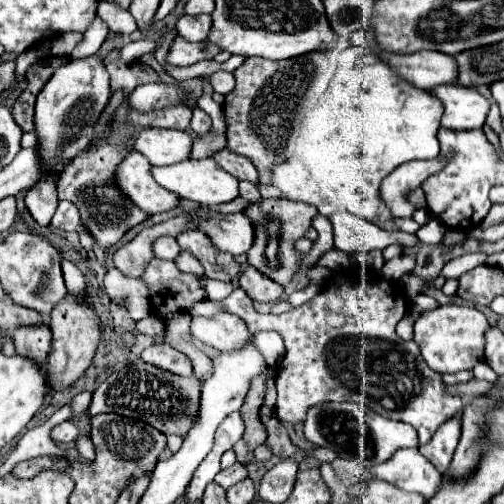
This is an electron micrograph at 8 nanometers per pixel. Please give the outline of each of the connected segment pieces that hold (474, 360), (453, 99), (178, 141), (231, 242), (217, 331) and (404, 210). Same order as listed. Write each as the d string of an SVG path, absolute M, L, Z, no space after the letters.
M441 305L435 311L421 313L415 321L415 343L421 349L427 365L439 373L457 373L457 371L473 371L477 363L483 361L483 335L487 333L489 321L487 317L475 309L465 305Z
M439 85L431 93L437 95L445 105L441 127L469 131L481 129L485 125L489 101L477 89L463 85Z
M149 127L139 133L135 149L143 153L151 165L173 165L189 159L191 143L193 139L187 131Z
M211 213L205 221L199 223L199 229L209 235L217 249L229 251L233 255L247 253L255 241L255 229L245 213Z
M233 313L195 317L191 321L191 335L195 341L217 351L239 351L247 345L247 341L251 341L245 321Z
M437 155L429 161L411 161L403 163L403 167L397 167L387 179L381 183L381 197L389 205L395 217L413 217L415 207L407 201L407 193L421 187L423 179L433 175L435 171L441 171L453 155Z

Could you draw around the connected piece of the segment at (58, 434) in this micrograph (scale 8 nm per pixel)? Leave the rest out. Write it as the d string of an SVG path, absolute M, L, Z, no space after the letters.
M63 421L51 429L51 439L55 443L73 443L77 439L77 425L73 421Z

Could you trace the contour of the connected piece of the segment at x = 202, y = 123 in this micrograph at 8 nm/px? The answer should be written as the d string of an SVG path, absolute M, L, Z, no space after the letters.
M197 107L197 109L193 111L193 119L191 119L189 129L191 129L195 135L207 133L207 131L211 129L211 119L209 119L209 115Z

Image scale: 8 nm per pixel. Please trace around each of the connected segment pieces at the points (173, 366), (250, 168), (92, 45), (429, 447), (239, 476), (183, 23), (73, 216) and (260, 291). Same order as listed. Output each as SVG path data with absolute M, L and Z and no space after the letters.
M155 343L153 347L145 349L141 353L141 359L145 363L151 363L151 365L155 365L159 369L165 369L165 371L171 371L175 375L187 375L189 373L187 355L183 355L181 351L173 349L167 343Z
M223 149L219 153L213 155L213 159L231 175L235 175L239 181L251 181L251 183L257 183L259 181L259 173L255 169L255 165L251 163L251 159L243 157L243 155L237 155L229 149Z
M95 17L91 21L91 27L87 27L87 31L83 31L83 39L71 53L71 59L85 59L85 57L95 55L99 51L101 43L107 39L107 33L109 33L109 27L99 17Z
M453 417L445 421L433 435L433 439L427 445L421 445L419 451L435 465L439 473L443 473L451 465L451 457L455 453L459 437L461 437L461 419Z
M235 463L235 465L229 467L227 471L219 471L219 473L215 475L215 483L217 483L217 485L223 485L225 489L229 489L229 487L233 487L235 483L239 483L239 481L243 481L243 479L247 479L247 477L249 477L249 475L247 475L245 465Z
M185 15L177 23L179 35L189 41L205 41L211 31L211 15Z
M59 201L59 207L51 219L51 225L61 231L77 231L79 229L79 213L73 203Z
M245 267L239 279L239 285L253 301L259 301L259 303L275 303L285 293L285 289L279 283L271 281L269 277L259 273L255 267Z

